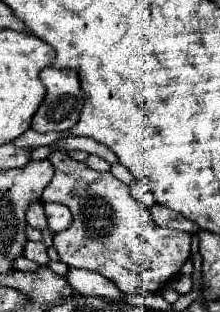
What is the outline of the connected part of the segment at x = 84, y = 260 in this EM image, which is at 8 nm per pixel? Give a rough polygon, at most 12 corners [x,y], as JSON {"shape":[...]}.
{"shape":[[54,151],[42,201],[68,267],[122,293],[156,293],[192,235],[158,227],[112,173]]}

